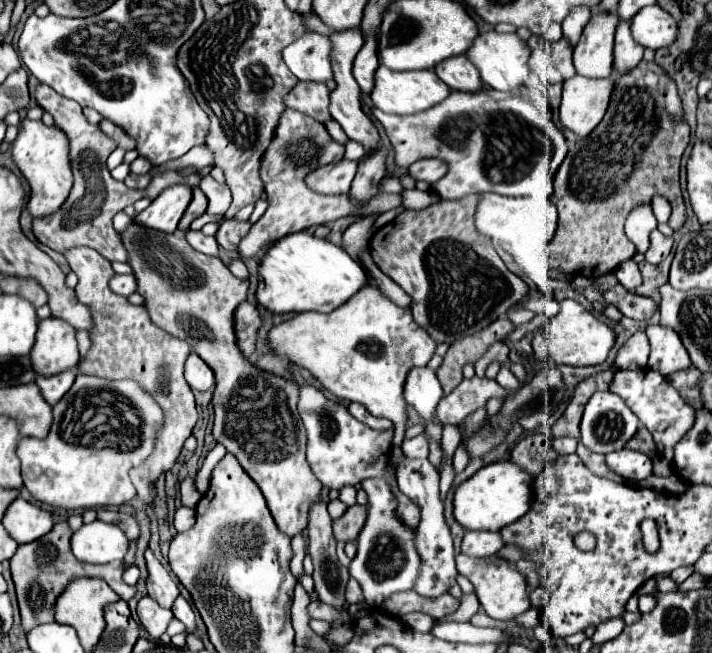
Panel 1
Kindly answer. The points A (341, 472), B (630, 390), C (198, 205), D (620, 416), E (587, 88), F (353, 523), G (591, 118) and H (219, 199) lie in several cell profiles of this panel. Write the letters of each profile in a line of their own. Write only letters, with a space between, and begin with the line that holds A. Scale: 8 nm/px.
A
B
C
D
E G
F
H

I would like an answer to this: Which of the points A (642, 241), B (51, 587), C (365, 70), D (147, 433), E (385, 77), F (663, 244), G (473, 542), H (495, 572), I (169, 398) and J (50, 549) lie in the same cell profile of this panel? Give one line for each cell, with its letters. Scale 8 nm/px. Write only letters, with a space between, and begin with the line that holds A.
A
B J
C
D
E
F
G
H
I

